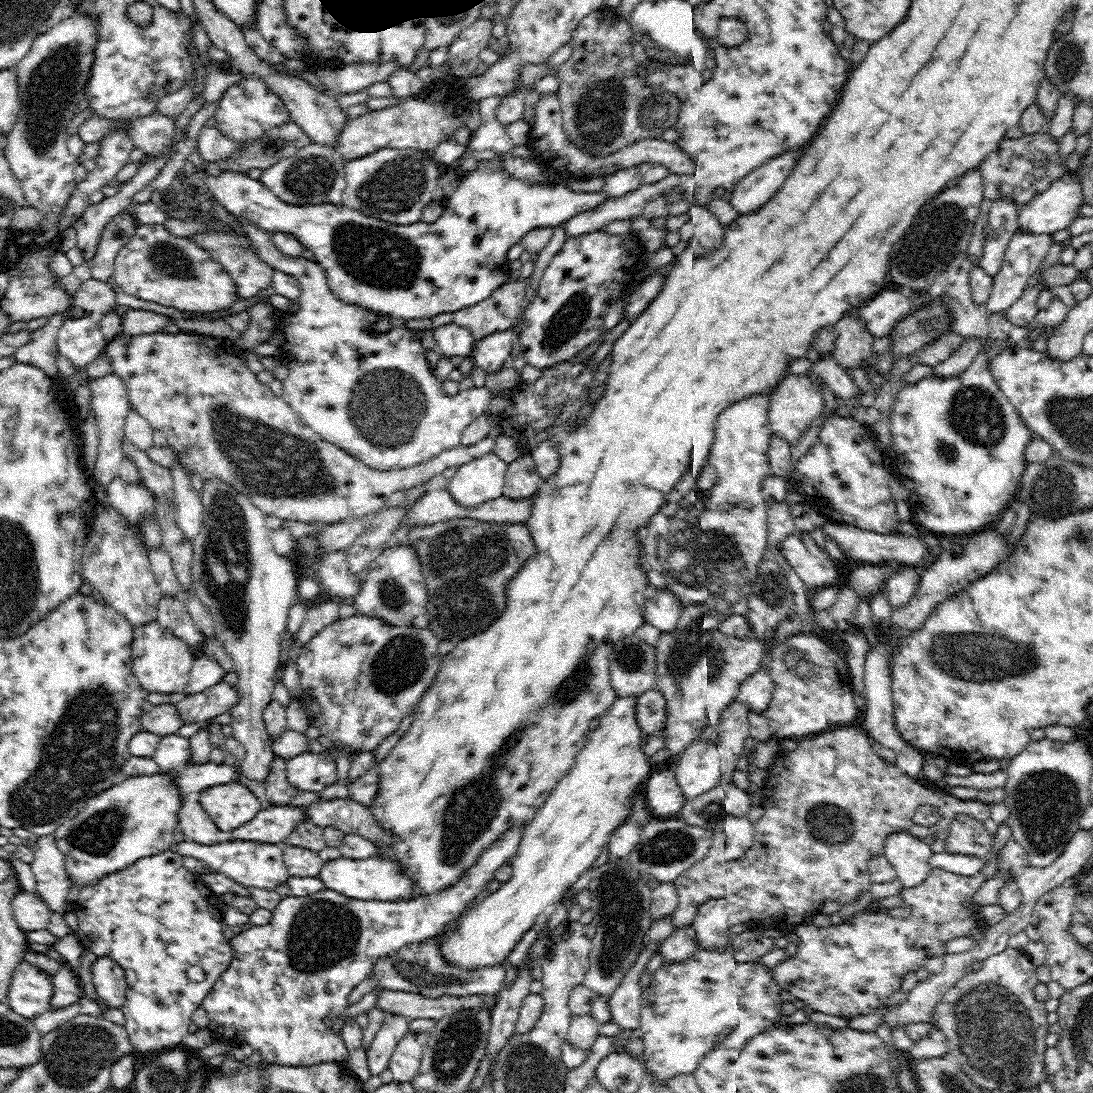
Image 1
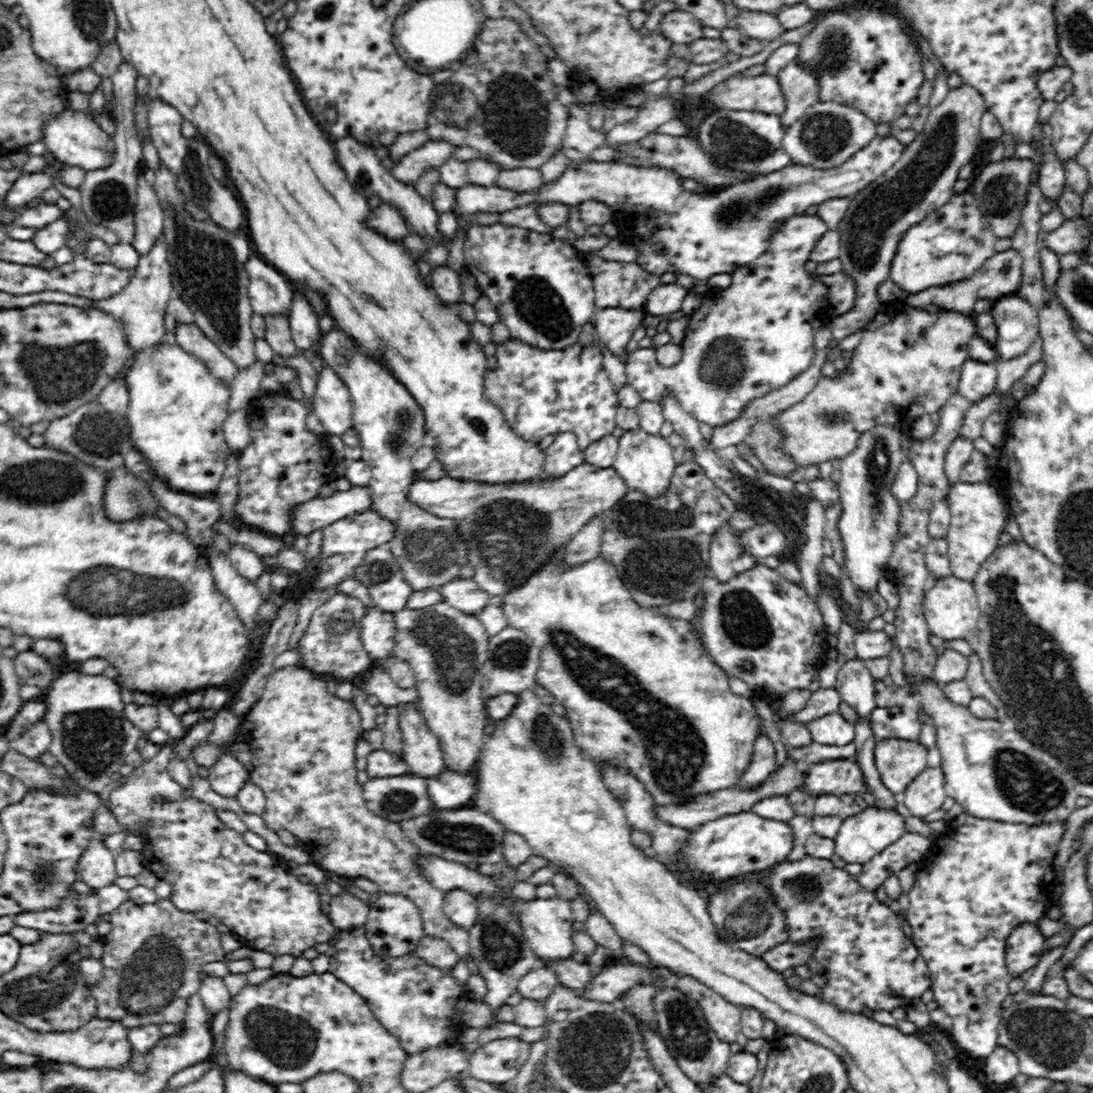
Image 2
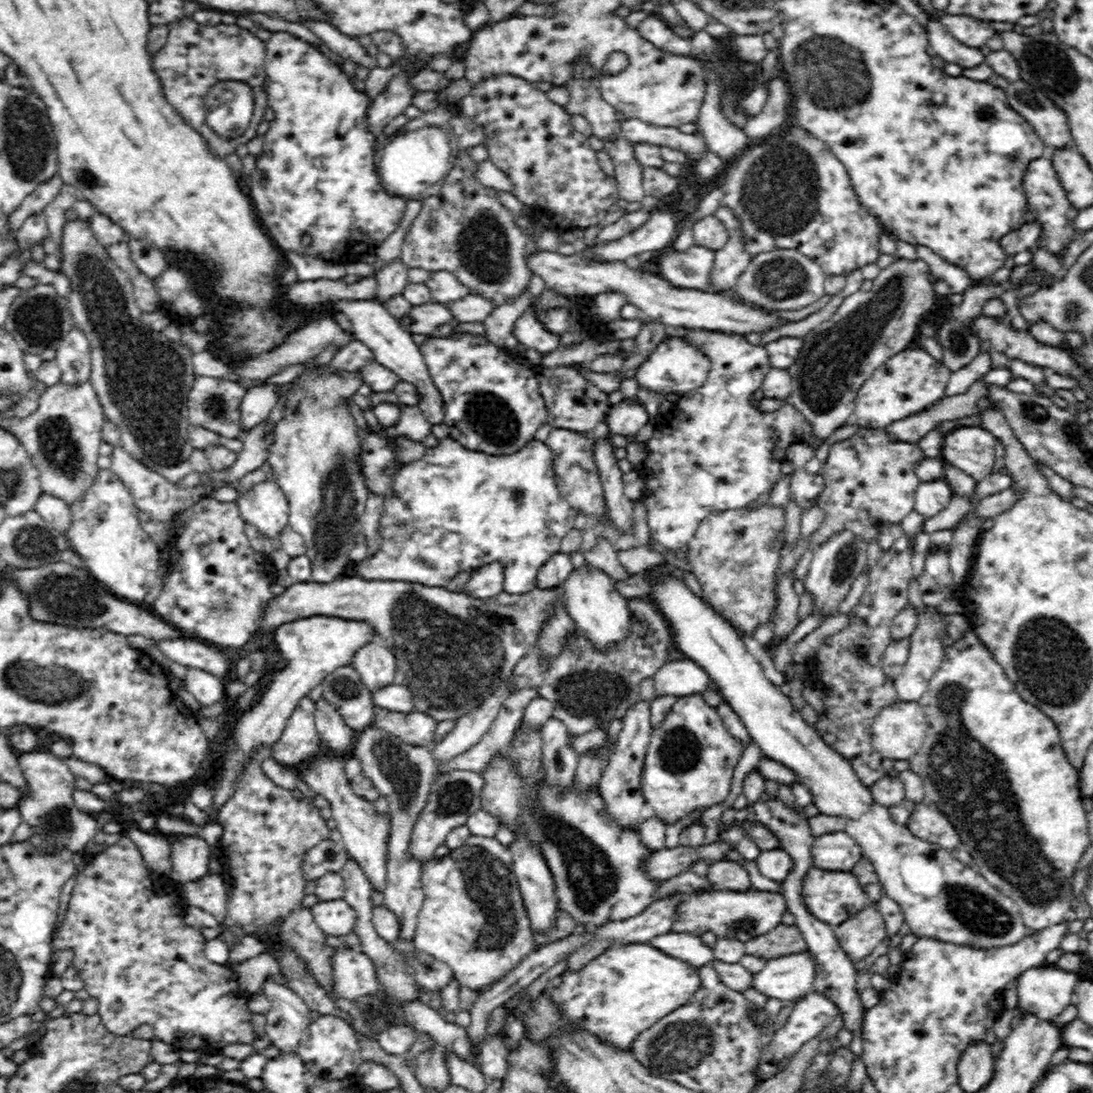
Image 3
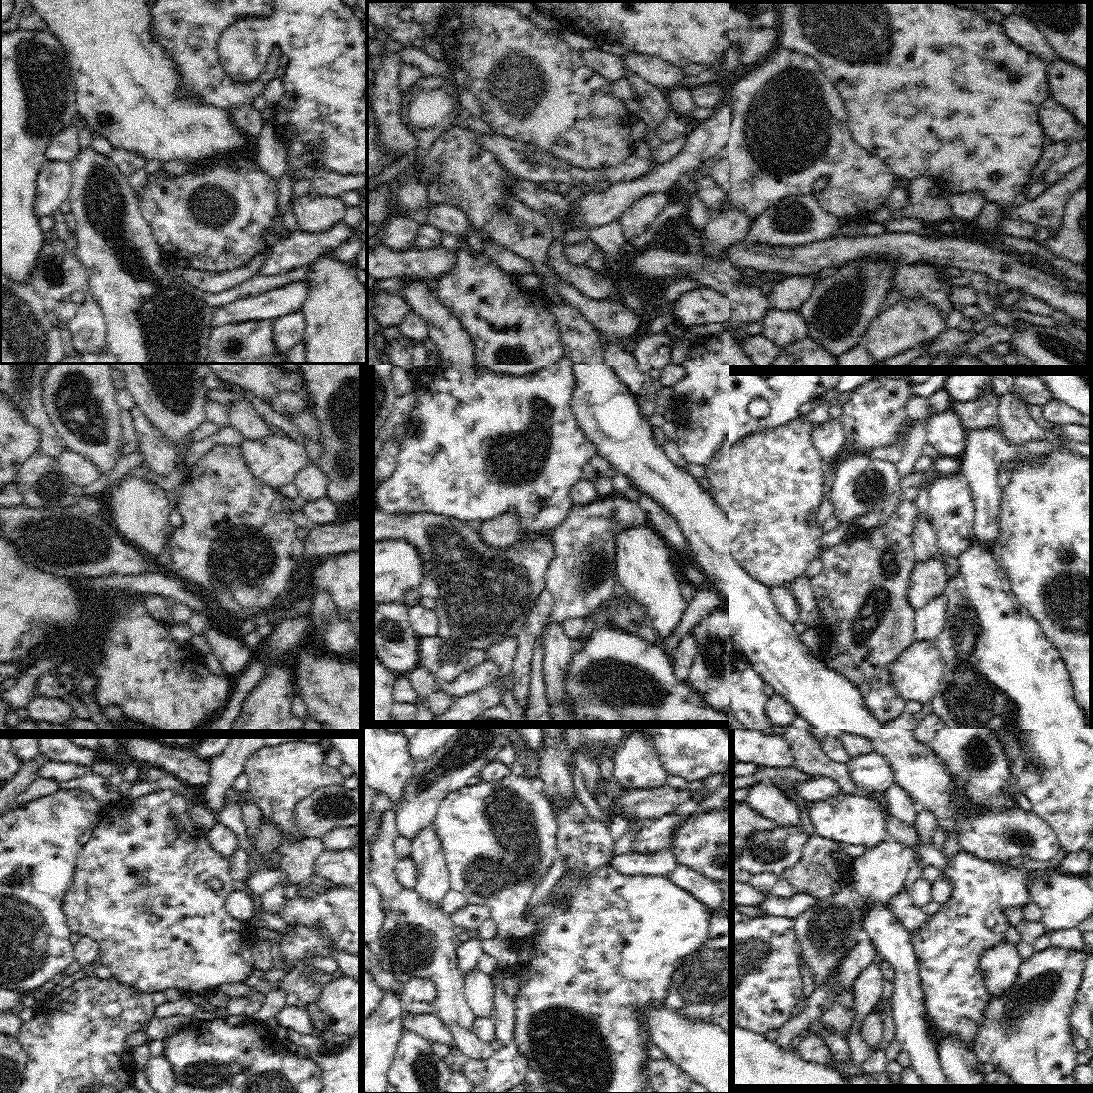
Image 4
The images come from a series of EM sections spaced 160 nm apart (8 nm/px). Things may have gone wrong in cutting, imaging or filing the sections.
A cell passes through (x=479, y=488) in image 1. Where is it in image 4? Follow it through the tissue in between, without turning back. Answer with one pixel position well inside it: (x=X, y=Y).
(x=642, y=566)

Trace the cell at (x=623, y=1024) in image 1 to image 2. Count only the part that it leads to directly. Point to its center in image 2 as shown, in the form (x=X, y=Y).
(x=303, y=757)

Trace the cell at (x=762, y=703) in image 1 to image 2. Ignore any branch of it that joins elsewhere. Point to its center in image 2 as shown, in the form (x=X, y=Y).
(x=377, y=626)

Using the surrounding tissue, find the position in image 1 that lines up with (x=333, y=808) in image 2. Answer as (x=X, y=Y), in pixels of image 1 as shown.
(x=785, y=861)

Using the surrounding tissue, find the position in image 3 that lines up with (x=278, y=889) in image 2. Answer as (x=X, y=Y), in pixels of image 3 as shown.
(x=221, y=993)

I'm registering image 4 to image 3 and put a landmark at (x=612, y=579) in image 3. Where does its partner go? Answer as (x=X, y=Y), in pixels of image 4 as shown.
(x=640, y=500)

